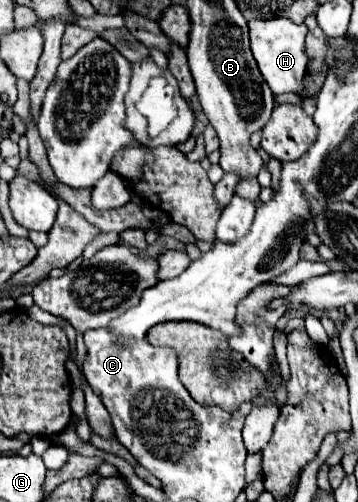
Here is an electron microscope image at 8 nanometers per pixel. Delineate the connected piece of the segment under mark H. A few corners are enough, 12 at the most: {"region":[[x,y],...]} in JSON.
{"region":[[250,21],[250,49],[274,95],[304,97],[306,25]]}

